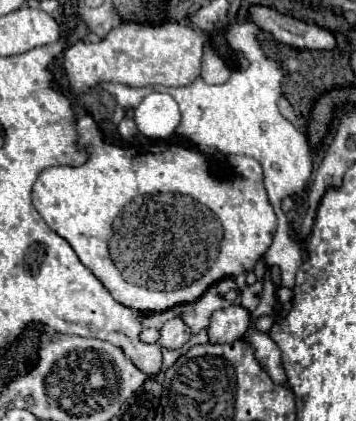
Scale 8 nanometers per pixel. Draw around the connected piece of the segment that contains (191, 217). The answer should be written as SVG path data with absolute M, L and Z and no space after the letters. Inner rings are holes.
M83 116L77 122L77 130L79 130L79 146L89 150L89 158L83 166L71 168L71 166L55 166L55 168L47 168L39 174L39 180L33 186L33 206L35 210L43 216L43 220L49 224L49 228L53 228L59 236L63 236L71 248L77 252L79 260L103 282L103 286L111 292L111 296L121 302L127 308L139 310L139 312L163 312L171 306L177 304L185 304L185 302L195 302L211 284L229 278L229 276L239 276L243 272L251 272L257 264L257 260L269 250L271 242L273 242L273 234L277 228L277 216L273 212L273 206L267 200L267 192L263 186L263 172L261 172L261 164L255 158L249 156L233 156L233 154L223 154L223 152L213 152L213 154L205 154L197 148L185 148L185 146L177 146L177 144L168 144L166 142L153 143L149 147L144 146L144 150L138 146L123 147L113 146L113 144L105 144L99 136L99 128L93 122L91 116ZM225 160L225 164L229 168L233 168L233 178L223 178L213 174L213 170L217 168L217 162Z

